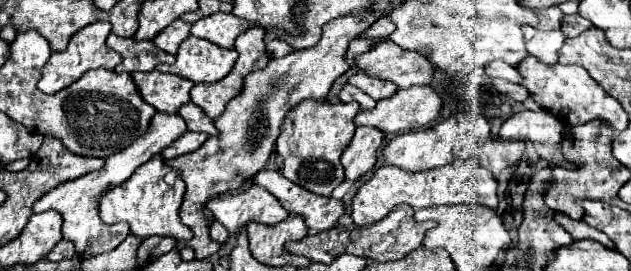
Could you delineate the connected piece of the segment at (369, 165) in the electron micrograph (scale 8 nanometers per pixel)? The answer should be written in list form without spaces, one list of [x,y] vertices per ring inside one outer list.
[[[373,127],[355,129],[355,135],[341,157],[341,163],[345,167],[345,179],[355,181],[363,173],[373,169],[377,159],[375,157],[377,149],[381,147],[383,139],[385,139],[385,133],[381,129],[373,129]]]

